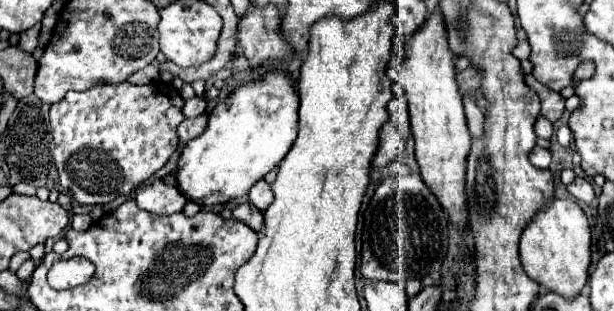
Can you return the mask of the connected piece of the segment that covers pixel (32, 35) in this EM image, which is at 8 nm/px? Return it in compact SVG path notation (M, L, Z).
M38 23L37 26L33 26L33 28L29 28L27 32L23 32L23 34L21 34L21 40L19 40L19 44L17 44L17 48L21 48L23 52L27 52L27 54L33 56L35 48L37 48L39 30L41 30L41 23Z

